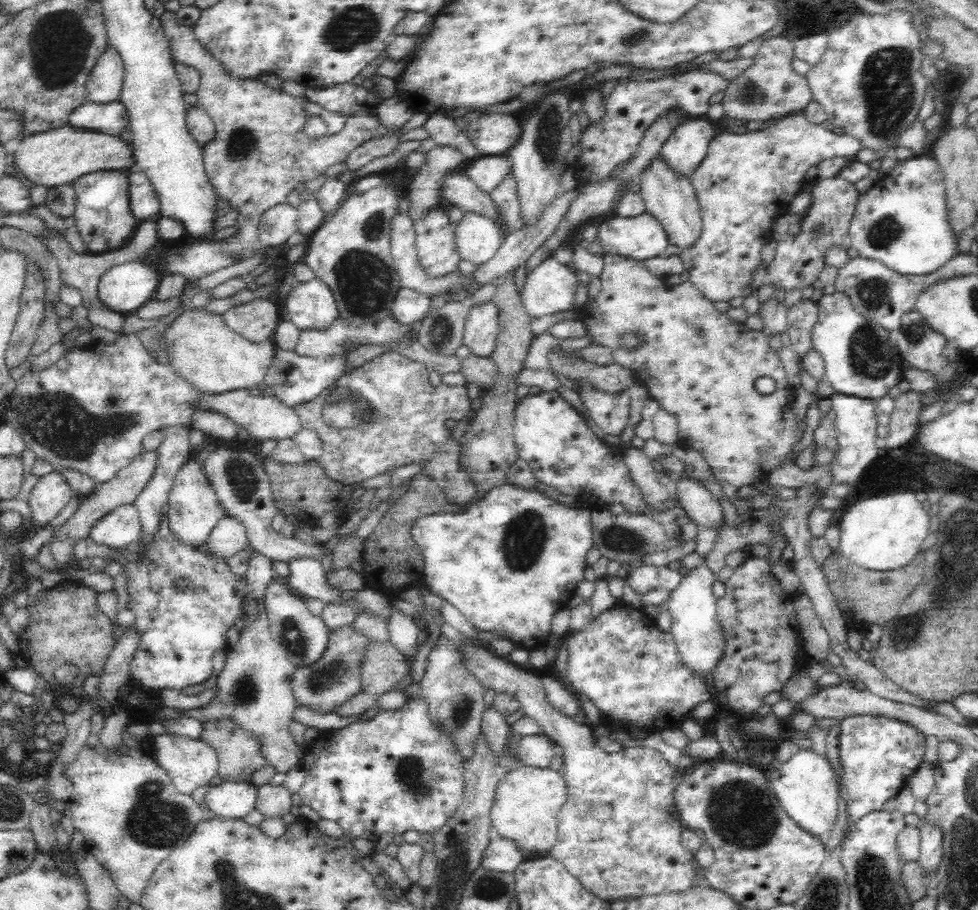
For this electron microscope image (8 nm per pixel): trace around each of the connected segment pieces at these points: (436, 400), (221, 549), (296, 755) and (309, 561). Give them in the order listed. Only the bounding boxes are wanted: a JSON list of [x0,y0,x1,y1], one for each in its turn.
[[293,352,475,504],[207,515,249,560],[184,553,305,773],[287,558,344,605]]

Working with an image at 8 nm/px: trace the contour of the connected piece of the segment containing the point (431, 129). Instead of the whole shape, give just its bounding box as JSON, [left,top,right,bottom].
[423,113,480,160]

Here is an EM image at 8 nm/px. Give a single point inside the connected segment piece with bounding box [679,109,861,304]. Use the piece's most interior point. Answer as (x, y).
(747, 180)

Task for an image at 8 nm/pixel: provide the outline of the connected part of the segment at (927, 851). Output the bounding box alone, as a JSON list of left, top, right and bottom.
[918,821,944,873]

